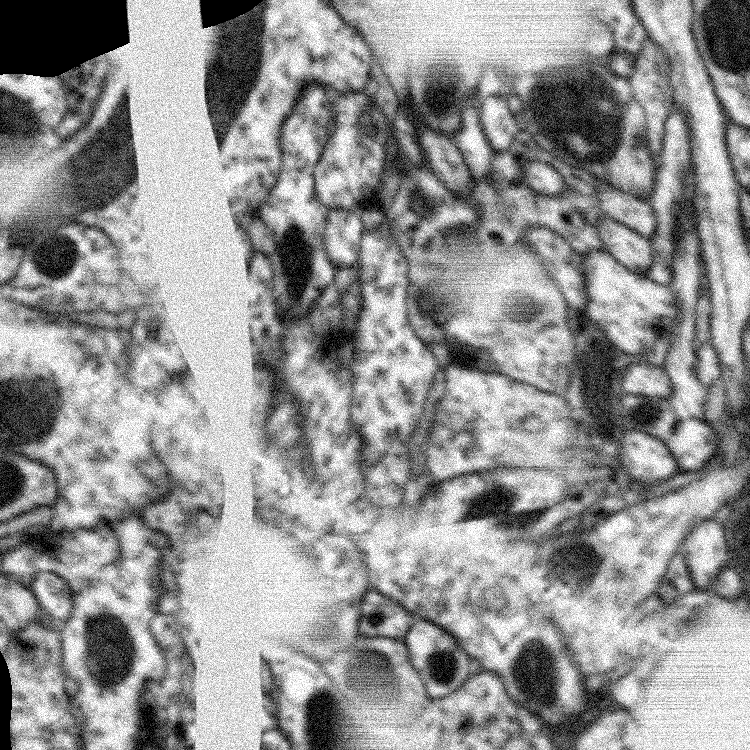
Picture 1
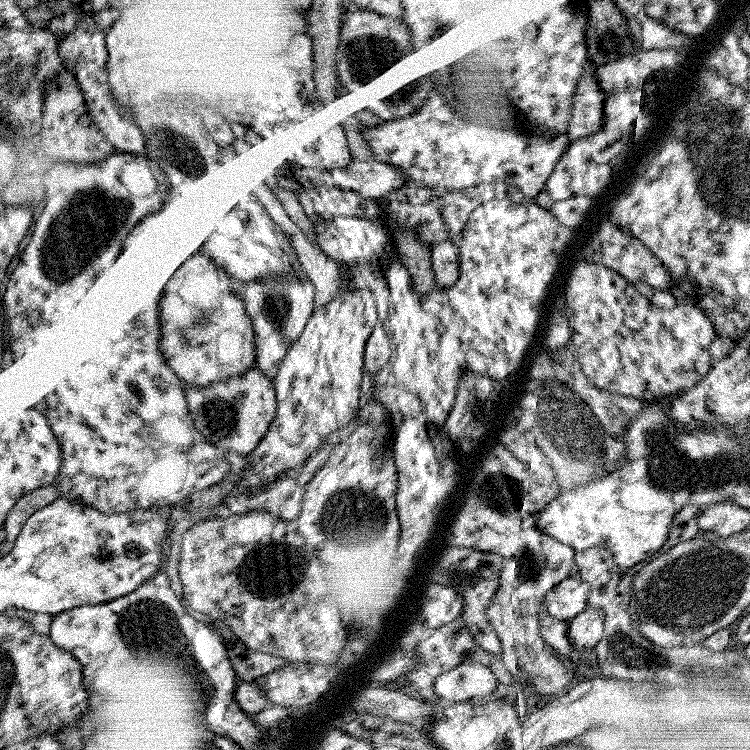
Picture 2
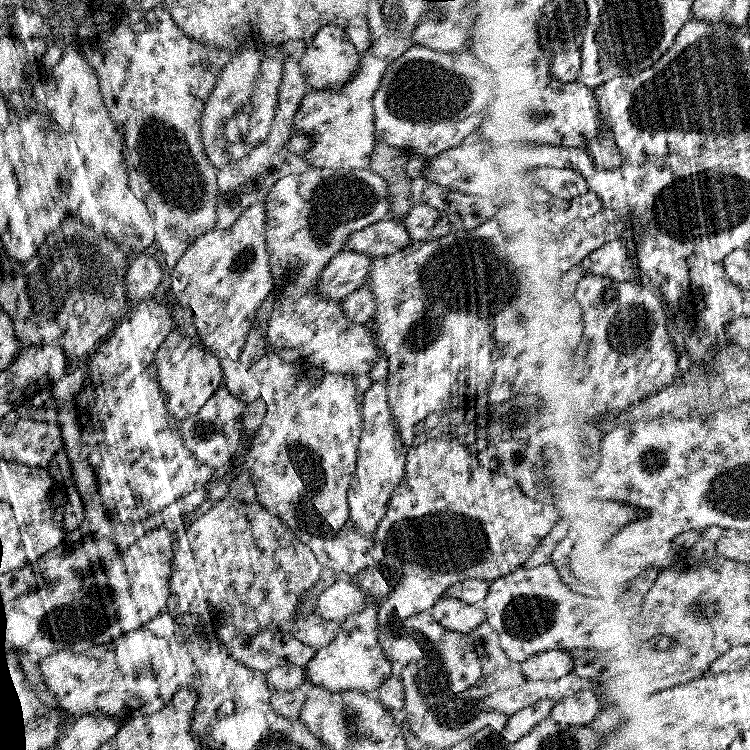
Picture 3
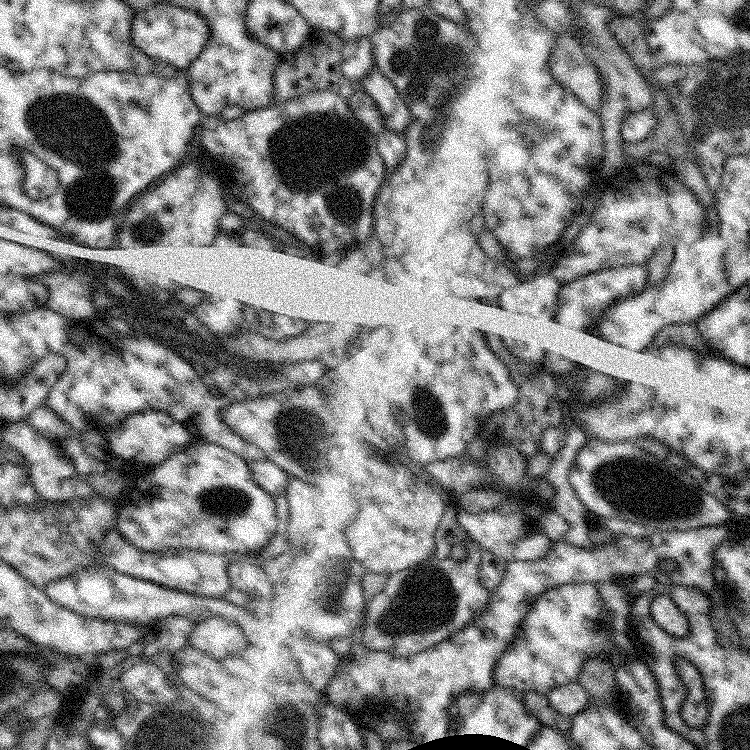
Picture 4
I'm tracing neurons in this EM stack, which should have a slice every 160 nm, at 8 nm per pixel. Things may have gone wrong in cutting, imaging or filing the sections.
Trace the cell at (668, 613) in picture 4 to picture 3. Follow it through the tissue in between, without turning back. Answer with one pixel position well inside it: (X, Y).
(162, 747)

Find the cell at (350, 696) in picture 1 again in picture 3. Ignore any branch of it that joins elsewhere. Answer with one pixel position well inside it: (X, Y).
(192, 379)

